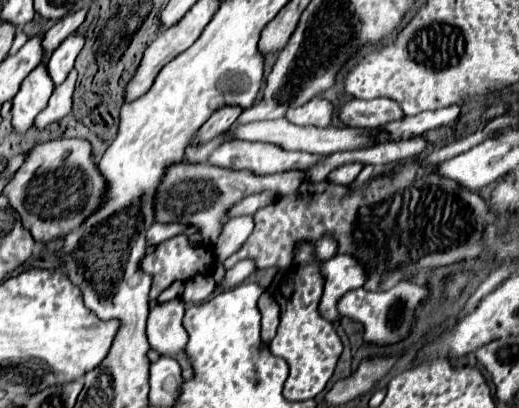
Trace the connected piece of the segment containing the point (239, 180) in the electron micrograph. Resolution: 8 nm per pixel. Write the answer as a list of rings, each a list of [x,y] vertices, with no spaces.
[[[186,160],[172,164],[166,170],[166,176],[162,178],[162,184],[158,184],[158,194],[154,196],[154,220],[168,224],[194,224],[202,230],[204,242],[208,246],[214,246],[220,230],[222,220],[228,212],[228,208],[236,202],[240,202],[248,194],[270,190],[274,194],[294,194],[298,186],[304,180],[304,172],[290,170],[290,172],[278,172],[268,176],[254,176],[252,172],[238,172],[238,170],[224,170],[216,168],[212,164],[190,164]]]

